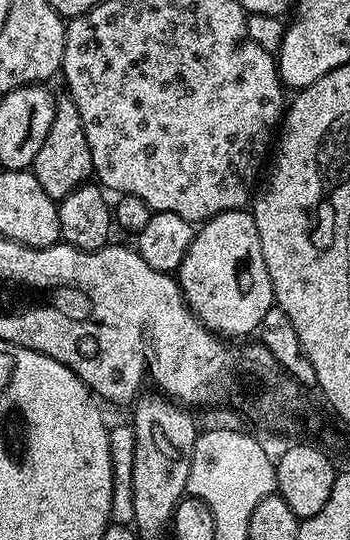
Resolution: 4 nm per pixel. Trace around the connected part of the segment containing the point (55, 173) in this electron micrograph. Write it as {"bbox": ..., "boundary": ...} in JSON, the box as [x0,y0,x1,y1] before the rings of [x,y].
{"bbox":[29,97,93,201],"boundary":[[[70,97],[56,98],[53,125],[49,125],[49,133],[45,133],[45,145],[37,149],[37,157],[33,157],[29,170],[37,177],[37,181],[41,181],[41,189],[45,189],[45,193],[49,193],[49,197],[56,201],[64,199],[73,189],[92,178],[93,157],[89,153],[85,125],[81,125],[81,113],[77,113],[77,105]]]}

